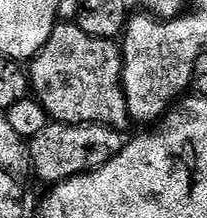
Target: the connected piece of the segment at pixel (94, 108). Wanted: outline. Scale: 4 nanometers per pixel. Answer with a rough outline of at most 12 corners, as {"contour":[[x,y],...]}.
{"contour":[[56,22],[30,60],[56,123],[129,123],[113,39]]}

